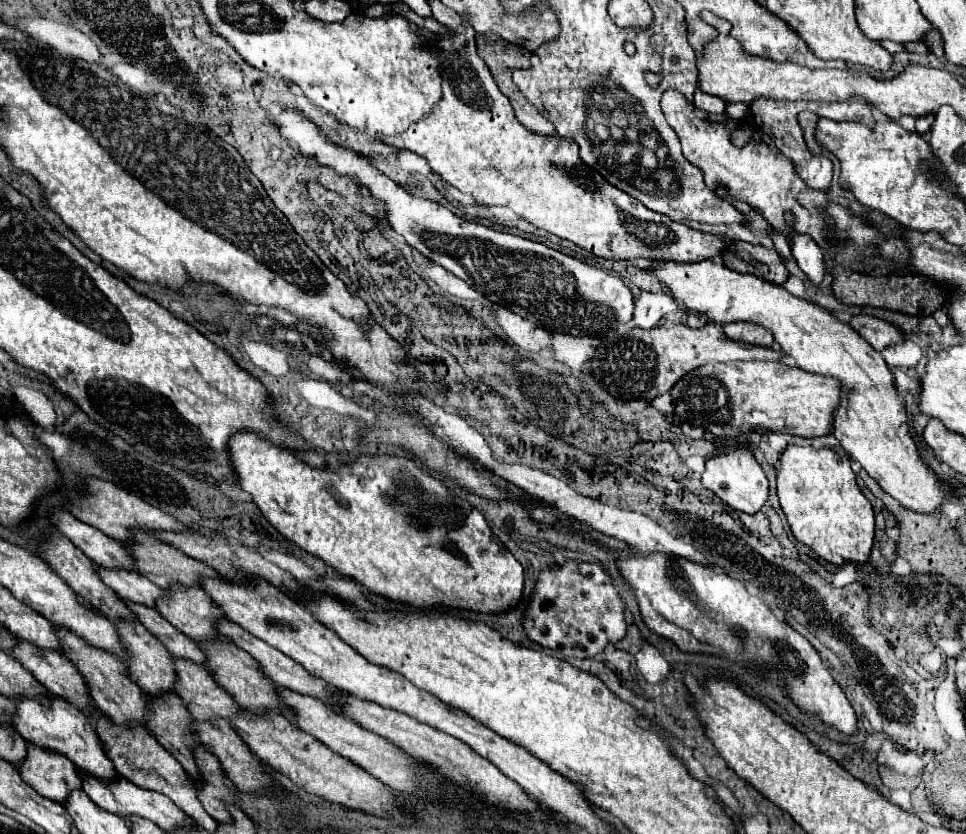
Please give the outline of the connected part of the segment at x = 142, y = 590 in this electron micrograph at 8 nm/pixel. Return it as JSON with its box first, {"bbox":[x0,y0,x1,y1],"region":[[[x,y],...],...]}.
{"bbox":[99,566,165,608],"region":[[[99,566],[99,576],[121,598],[129,598],[131,602],[145,604],[145,606],[151,606],[151,608],[153,608],[153,602],[157,602],[157,596],[165,594],[165,588],[155,586],[143,574],[137,574],[137,572],[107,570],[107,568]]]}

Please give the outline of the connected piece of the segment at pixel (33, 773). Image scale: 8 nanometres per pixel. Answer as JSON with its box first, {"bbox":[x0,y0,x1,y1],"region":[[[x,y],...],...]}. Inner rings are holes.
{"bbox":[17,746,81,804],"region":[[[27,746],[27,758],[17,768],[21,778],[33,786],[41,796],[51,798],[59,804],[65,804],[65,798],[73,790],[81,790],[81,774],[69,758],[61,758],[49,750],[41,750],[39,746]]]}

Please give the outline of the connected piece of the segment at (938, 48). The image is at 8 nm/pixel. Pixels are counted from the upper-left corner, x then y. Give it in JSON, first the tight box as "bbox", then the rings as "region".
{"bbox":[923,28,943,56],"region":[[[935,28],[927,30],[923,40],[925,40],[927,48],[931,50],[931,54],[935,54],[935,56],[943,56],[943,42],[941,42],[941,34],[937,34]]]}

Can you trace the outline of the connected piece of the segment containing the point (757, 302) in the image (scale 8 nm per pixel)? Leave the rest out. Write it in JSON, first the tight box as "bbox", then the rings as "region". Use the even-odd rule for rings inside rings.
{"bbox":[651,260,949,512],"region":[[[701,260],[693,264],[683,262],[657,262],[651,266],[653,276],[665,284],[673,296],[675,302],[679,302],[681,308],[687,312],[693,312],[697,316],[707,318],[713,324],[729,324],[729,322],[753,322],[763,328],[767,328],[775,342],[781,346],[781,350],[795,360],[795,364],[807,372],[823,374],[837,378],[841,382],[841,400],[839,406],[833,410],[833,436],[841,442],[841,448],[849,452],[853,460],[857,460],[867,474],[895,500],[899,500],[903,506],[915,510],[915,512],[937,512],[943,498],[949,492],[947,484],[939,484],[939,478],[927,468],[923,458],[917,452],[917,446],[911,440],[909,426],[907,426],[907,414],[903,410],[903,402],[897,396],[893,376],[883,360],[883,356],[865,340],[857,330],[853,330],[849,324],[843,324],[837,320],[831,312],[819,308],[813,302],[795,298],[789,294],[783,286],[769,284],[763,278],[751,276],[751,274],[737,274],[725,266],[725,262],[711,262]]]}

